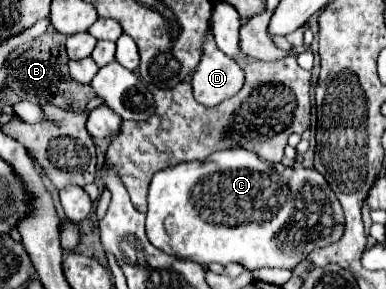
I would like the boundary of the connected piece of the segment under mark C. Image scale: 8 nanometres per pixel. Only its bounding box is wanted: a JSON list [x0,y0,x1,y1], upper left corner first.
[145,149,345,271]

